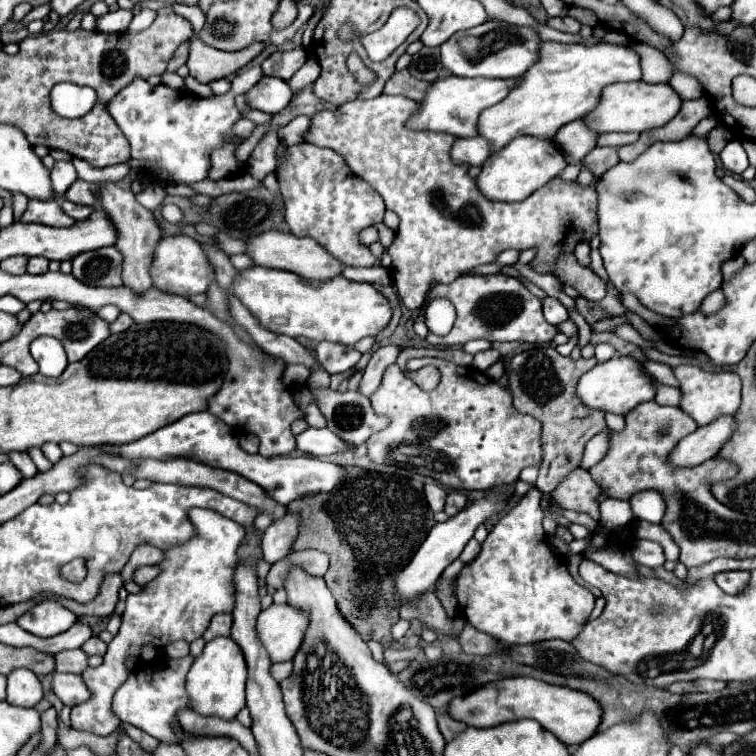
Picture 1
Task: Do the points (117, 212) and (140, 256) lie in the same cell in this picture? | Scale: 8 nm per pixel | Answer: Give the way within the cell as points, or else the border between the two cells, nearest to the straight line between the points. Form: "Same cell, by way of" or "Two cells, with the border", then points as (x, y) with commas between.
Same cell, by way of (118, 214), (132, 223)

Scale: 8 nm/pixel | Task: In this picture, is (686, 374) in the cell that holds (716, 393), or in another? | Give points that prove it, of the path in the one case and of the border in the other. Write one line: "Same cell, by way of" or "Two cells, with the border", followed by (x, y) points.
Same cell, by way of (712, 392), (697, 374)

